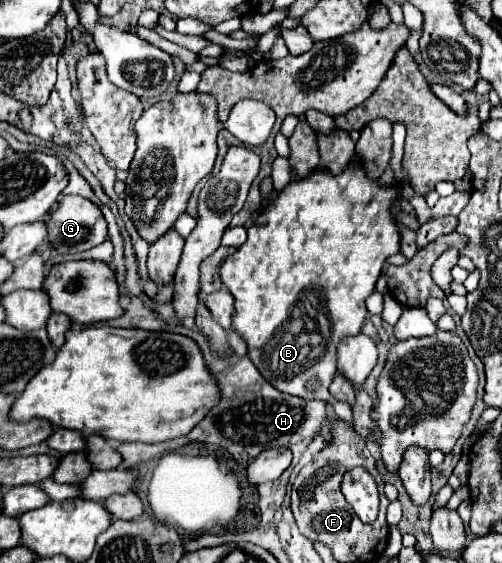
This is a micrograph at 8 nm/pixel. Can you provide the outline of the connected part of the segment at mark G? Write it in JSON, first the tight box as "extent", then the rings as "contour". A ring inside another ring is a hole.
{"extent":[48,195,108,253],"contour":[[[64,195],[58,201],[58,207],[54,209],[48,225],[48,241],[58,249],[58,253],[80,253],[86,249],[92,249],[100,245],[106,239],[108,225],[98,205],[94,205],[90,199],[78,197],[78,195]]]}

